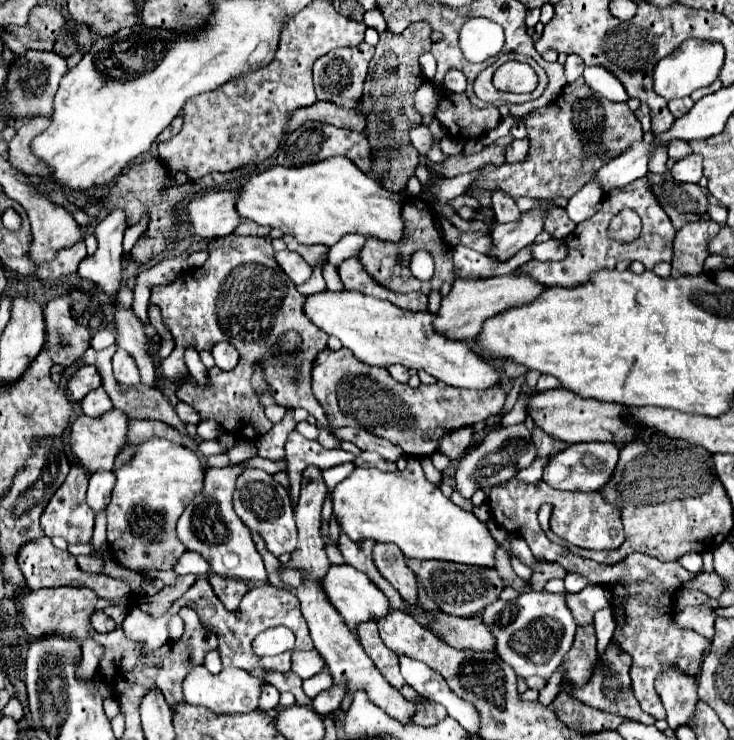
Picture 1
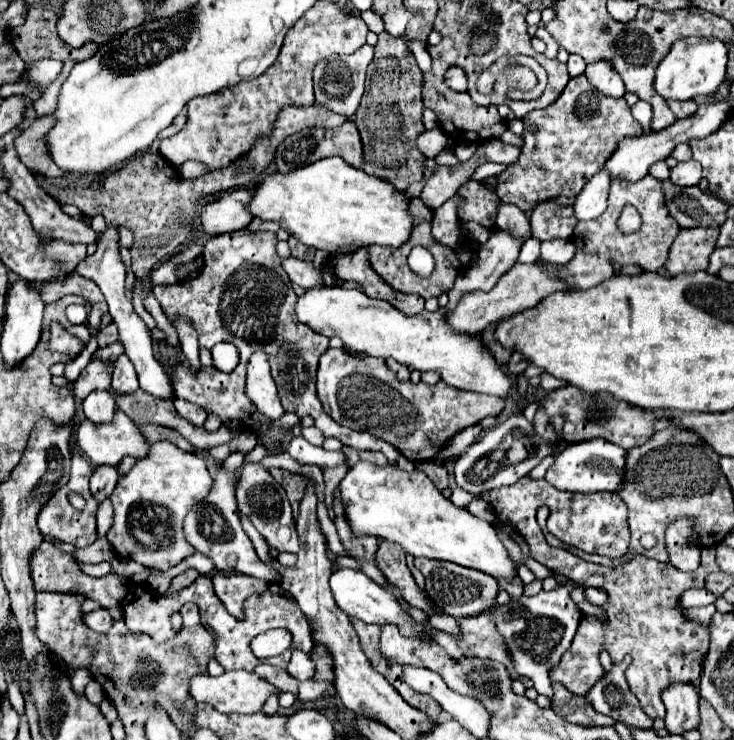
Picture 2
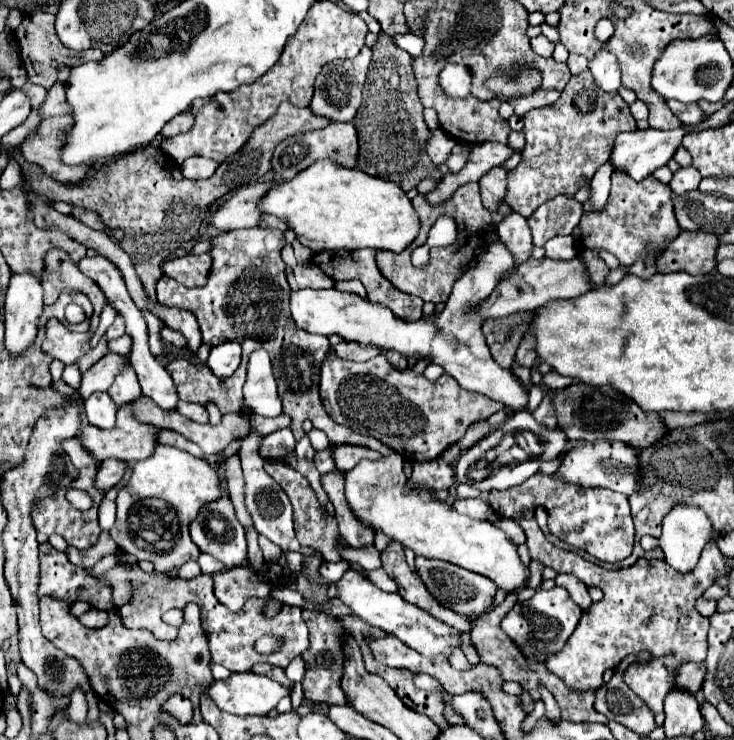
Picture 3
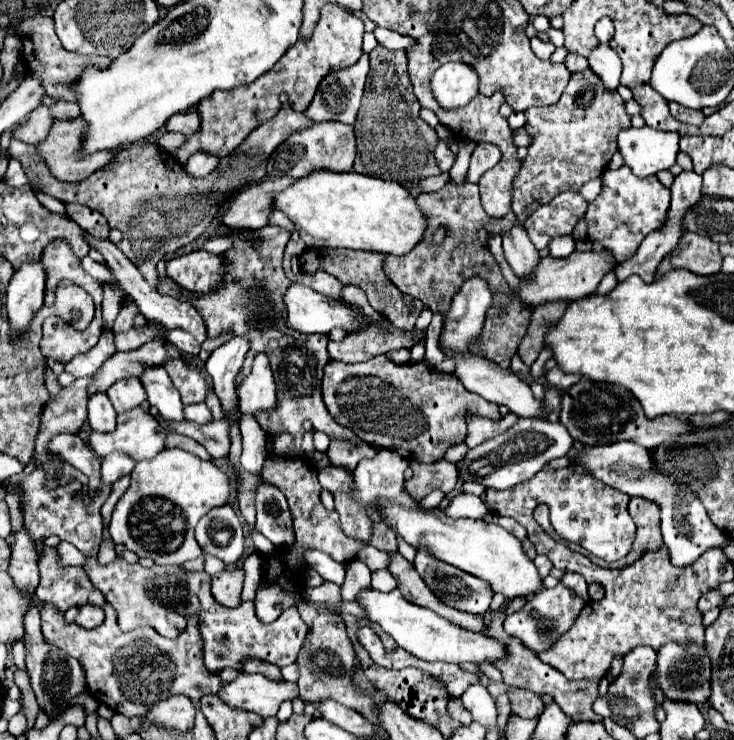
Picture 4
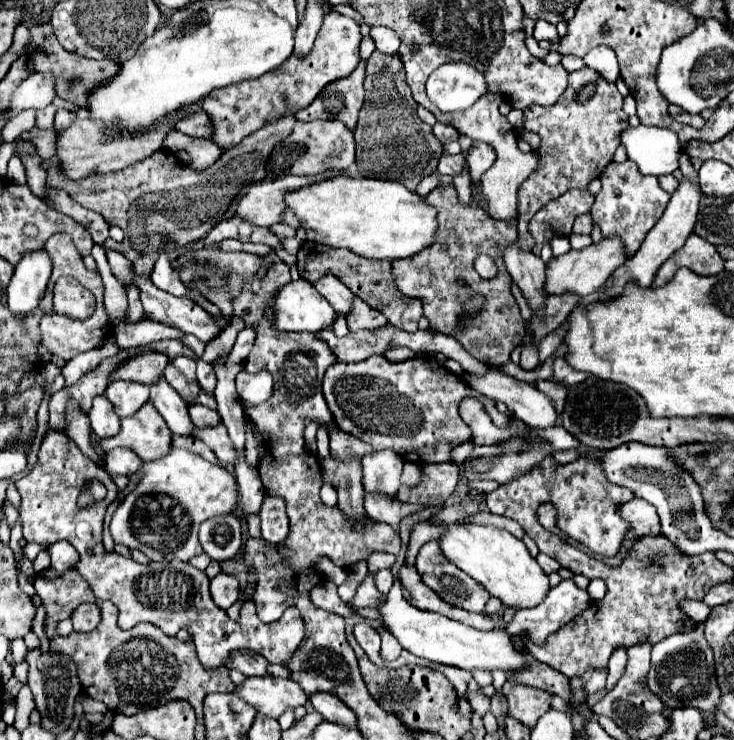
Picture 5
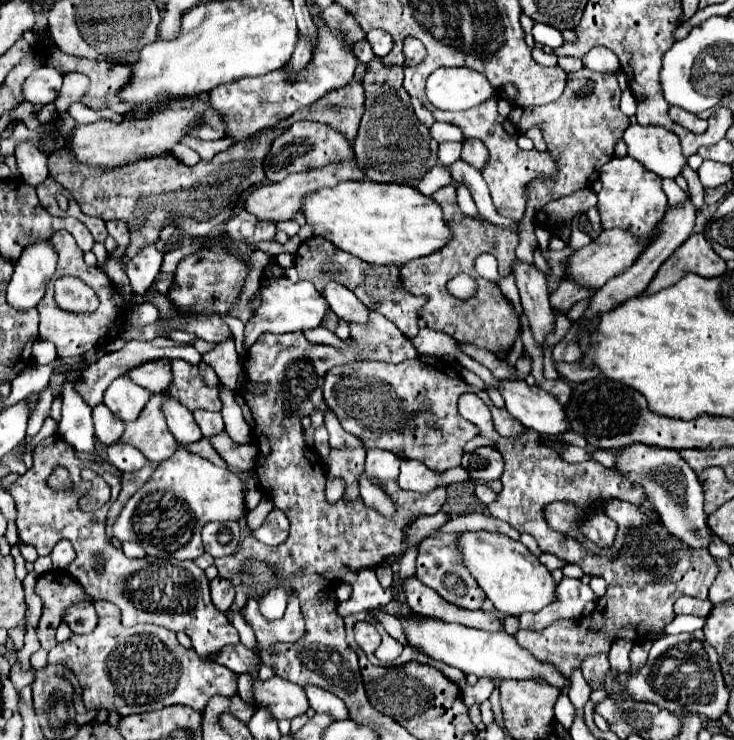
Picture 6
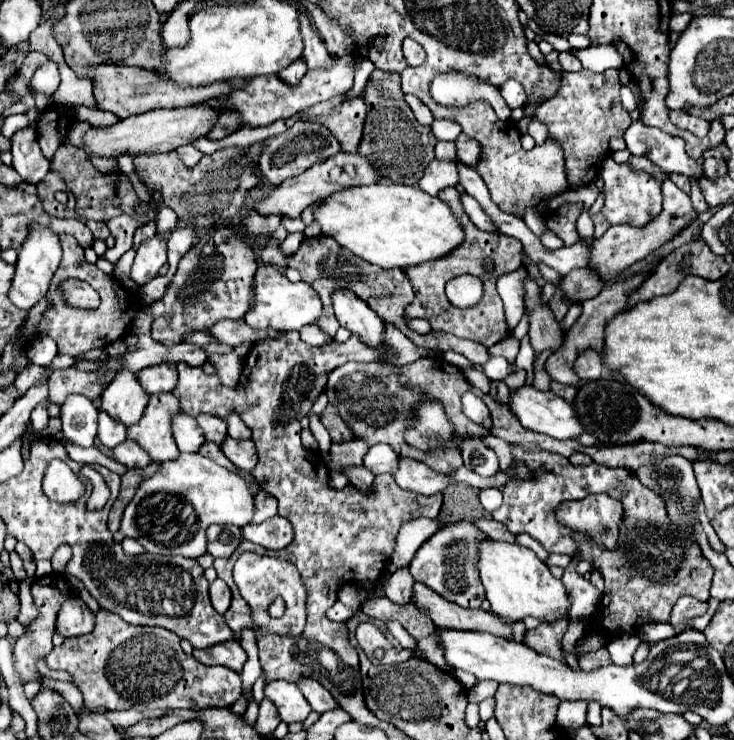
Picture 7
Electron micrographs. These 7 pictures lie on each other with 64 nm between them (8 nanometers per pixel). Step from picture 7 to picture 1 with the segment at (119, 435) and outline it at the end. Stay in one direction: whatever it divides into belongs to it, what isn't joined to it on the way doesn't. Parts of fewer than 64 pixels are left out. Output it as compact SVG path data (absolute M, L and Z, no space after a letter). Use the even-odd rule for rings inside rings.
M102 386L92 390L92 392L88 392L88 396L84 396L84 400L80 404L82 404L84 414L88 414L88 416L100 416L100 414L104 414L104 412L114 408Z

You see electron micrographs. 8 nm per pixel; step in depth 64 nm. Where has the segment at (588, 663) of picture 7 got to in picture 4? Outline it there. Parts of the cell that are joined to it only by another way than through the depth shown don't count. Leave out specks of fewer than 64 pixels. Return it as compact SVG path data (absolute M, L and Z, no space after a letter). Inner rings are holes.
M502 606L498 612L494 612L494 616L490 618L490 622L486 624L486 628L482 632L488 632L488 636L496 636L496 640L500 640L508 652L508 656L504 656L504 660L496 660L496 668L502 672L502 680L504 684L510 684L514 688L524 688L524 690L532 690L532 692L544 692L550 694L556 704L562 708L562 712L572 718L574 722L602 722L604 718L594 714L592 710L592 702L598 698L598 684L596 682L586 682L586 680L571 681L556 669L550 668L548 664L544 664L536 654L532 654L528 648L524 648L524 644L520 640L516 640L514 636L508 636L502 628L502 622L506 618L506 606Z

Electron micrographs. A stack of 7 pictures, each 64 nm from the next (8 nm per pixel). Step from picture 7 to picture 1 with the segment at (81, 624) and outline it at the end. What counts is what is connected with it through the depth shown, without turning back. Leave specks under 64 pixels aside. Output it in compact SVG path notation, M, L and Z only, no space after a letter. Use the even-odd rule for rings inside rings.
M94 612L92 614L92 626L94 626L96 632L112 632L112 630L116 630L114 620L110 620L108 616L104 616L102 612Z

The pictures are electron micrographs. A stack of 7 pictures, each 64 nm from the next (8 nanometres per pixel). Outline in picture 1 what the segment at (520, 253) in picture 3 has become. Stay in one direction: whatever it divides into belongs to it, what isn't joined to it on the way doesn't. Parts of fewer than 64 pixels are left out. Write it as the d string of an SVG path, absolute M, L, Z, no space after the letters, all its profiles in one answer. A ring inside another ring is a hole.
M494 188L494 190L490 192L490 198L492 198L492 210L494 210L498 222L520 220L520 210L518 210L514 198L508 196L508 194L504 194L504 190Z

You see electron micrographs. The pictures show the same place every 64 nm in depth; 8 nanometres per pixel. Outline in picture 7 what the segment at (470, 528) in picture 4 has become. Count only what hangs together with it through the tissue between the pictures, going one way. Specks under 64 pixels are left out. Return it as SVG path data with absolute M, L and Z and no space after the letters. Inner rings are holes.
M386 444L370 446L370 450L364 456L364 468L368 468L374 476L396 474L396 470L398 470L398 454L392 448L388 448ZM486 538L478 542L478 574L484 584L486 598L492 604L492 612L500 618L522 620L524 616L544 618L548 622L566 618L568 598L560 580L556 580L548 566L520 544Z

